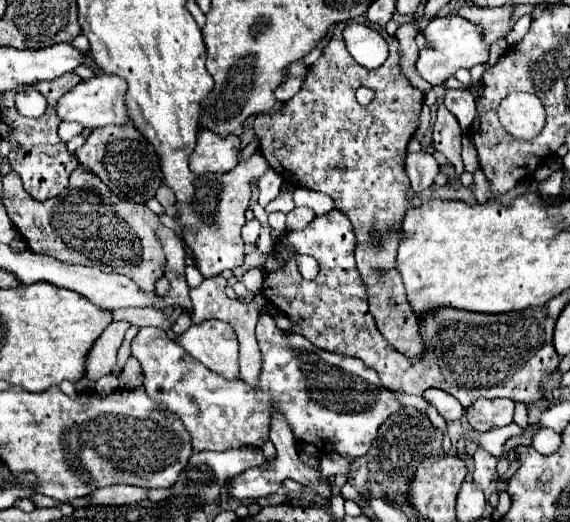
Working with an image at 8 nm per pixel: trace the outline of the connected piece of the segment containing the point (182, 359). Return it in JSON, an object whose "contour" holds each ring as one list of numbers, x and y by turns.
{"contour":[[263,313,259,315,259,321,256,325,256,338,259,341,259,351,261,351,261,357,263,357,263,363,261,363,261,373,259,373,259,385,253,389,249,383,245,383,243,379,227,379,211,369,207,369,201,361,195,361,183,347,179,347,171,337,167,337,167,333,163,329,157,329,157,327,141,327,137,337,131,341,131,355,139,359,141,367,143,367,143,375,145,375,145,381,143,381,143,387,147,391,147,395,157,401,159,405,163,405,163,409,167,413,173,413,177,415,183,425,187,427,187,431,191,433,191,445,195,451,227,451,227,449,239,449,239,447,263,447,267,441,269,441,269,429,271,429,271,419,273,419,273,411,279,409,279,413,285,417,285,421,289,423,291,431,293,431,293,437,299,441,299,443,311,443,315,447,319,447,321,451,327,449,327,453,337,453,337,455,343,455,343,457,361,457,367,453,367,449,371,447,375,435,377,435,377,429,379,425,395,411,401,409,401,403,381,385,377,373,373,369,369,369,367,365,363,365,363,361,359,361,357,357,347,357,347,355,339,355,339,353,331,353,331,351,323,351,319,347,315,347,307,337,299,335,299,333,289,333,289,331,283,331,275,325,275,317,269,315,269,313]]}

